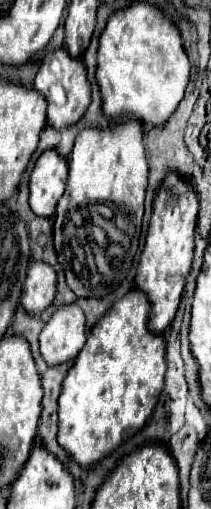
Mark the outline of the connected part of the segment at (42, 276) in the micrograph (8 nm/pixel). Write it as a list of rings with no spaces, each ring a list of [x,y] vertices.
[[[33,261],[21,293],[21,305],[29,313],[41,313],[55,297],[57,275],[45,261]]]

